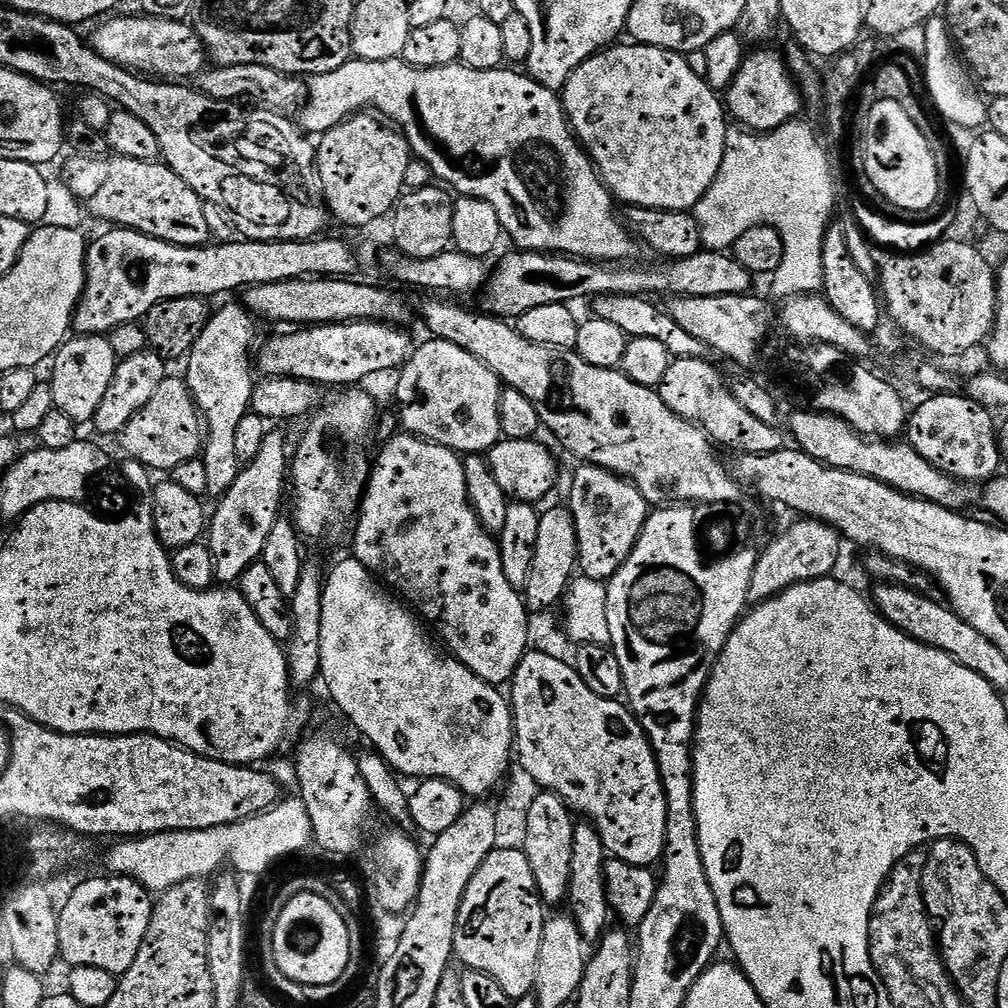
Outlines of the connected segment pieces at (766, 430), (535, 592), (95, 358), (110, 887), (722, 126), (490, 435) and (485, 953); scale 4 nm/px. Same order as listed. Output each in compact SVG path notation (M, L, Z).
M680 358L671 365L664 383L658 388L660 397L672 410L685 418L702 419L702 427L717 445L733 444L736 448L744 448L745 453L759 454L781 447L780 436L773 425L758 422L744 411L726 391L726 384L720 381L720 372L704 358Z
M567 507L552 508L540 516L536 556L533 558L531 576L526 587L526 604L533 612L555 609L565 599L573 583L580 558L580 546L576 533L576 519Z
M77 335L60 345L55 360L50 377L55 411L65 412L77 425L84 426L87 420L89 423L95 417L98 402L102 402L102 394L106 394L106 386L110 386L110 378L116 373L118 361L111 342L104 336Z
M115 874L103 875L78 885L65 902L64 909L59 909L59 959L73 968L98 966L98 970L123 974L134 966L134 958L138 958L138 950L150 926L154 900L137 880Z
M628 42L626 46L610 46L597 52L588 60L576 67L562 89L564 111L571 129L577 132L577 139L589 150L595 167L608 190L615 199L620 199L631 207L644 209L660 209L662 211L687 212L695 209L696 204L710 190L723 164L724 151L730 139L728 133L729 117L726 115L726 104L723 99L716 97L716 92L688 65L689 57L679 52L671 52L665 48L655 48L649 44Z
M429 339L429 344L424 344L415 349L412 355L408 357L406 363L399 369L400 381L396 384L396 400L400 403L400 412L398 411L398 420L405 433L419 436L422 440L433 440L436 444L441 444L451 448L457 454L484 454L488 449L500 443L502 431L500 429L500 393L502 391L502 381L487 364L483 364L474 354L470 354L462 346L458 346L449 340Z
M497 847L485 858L484 865L476 871L462 898L454 930L455 959L461 960L465 969L473 968L482 974L490 974L490 978L494 978L494 982L498 982L498 986L506 990L513 1002L533 995L538 974L538 950L542 950L544 941L544 911L546 905L540 898L534 870L530 870L528 855L519 847Z

